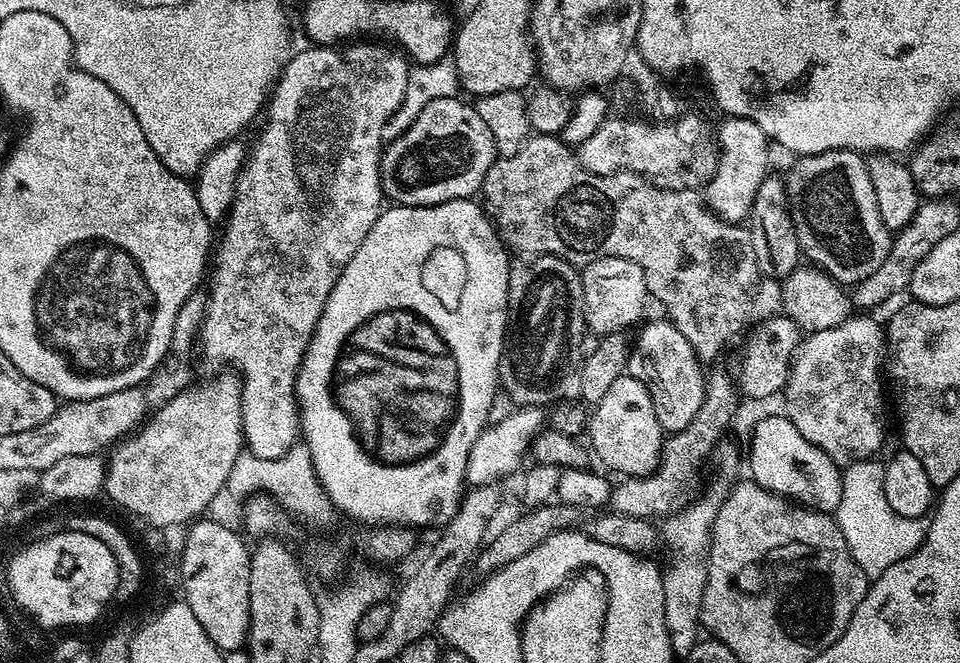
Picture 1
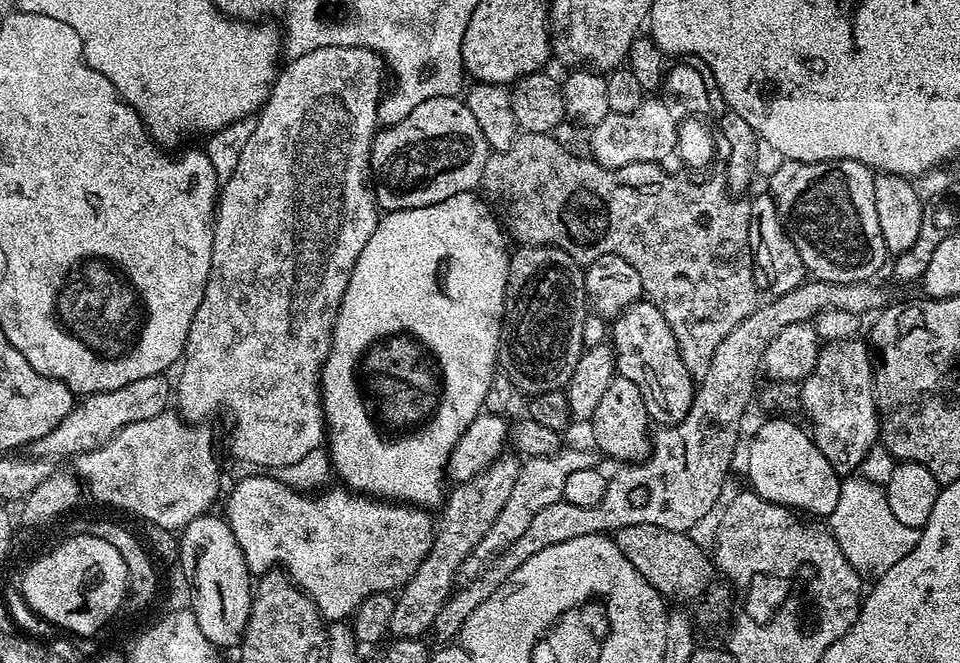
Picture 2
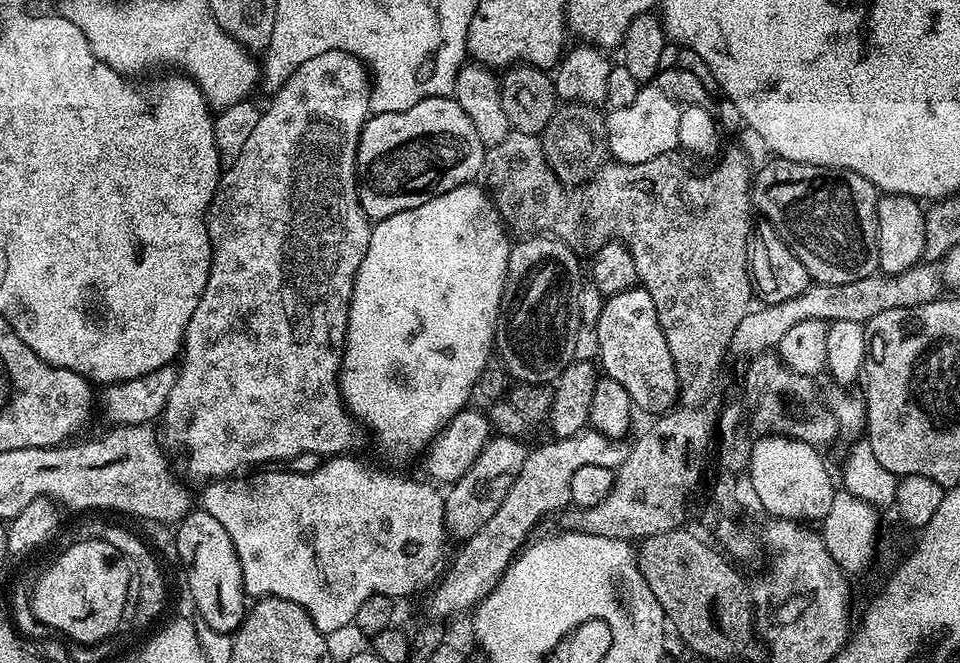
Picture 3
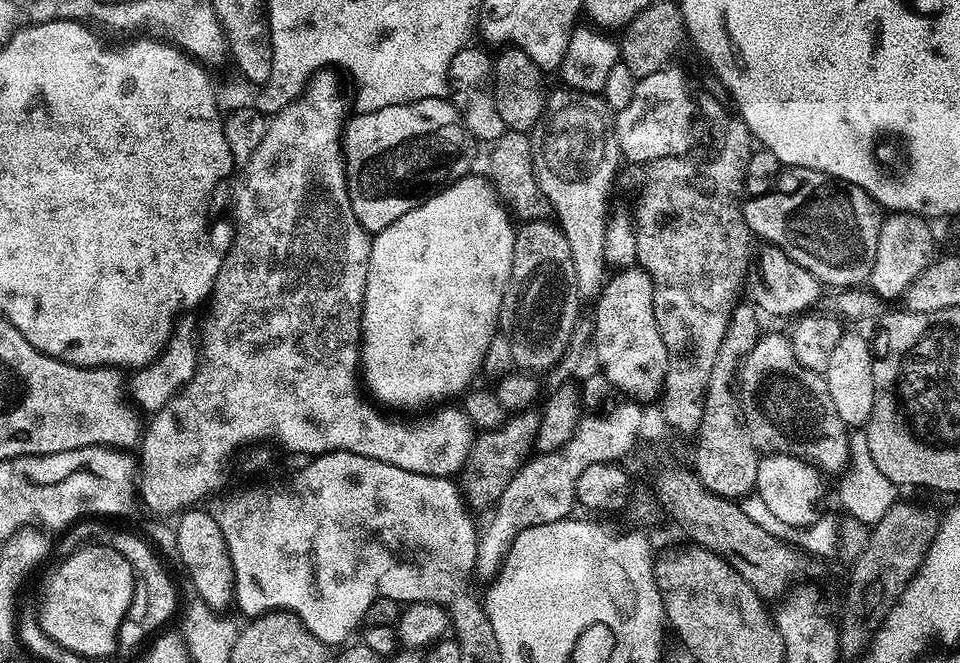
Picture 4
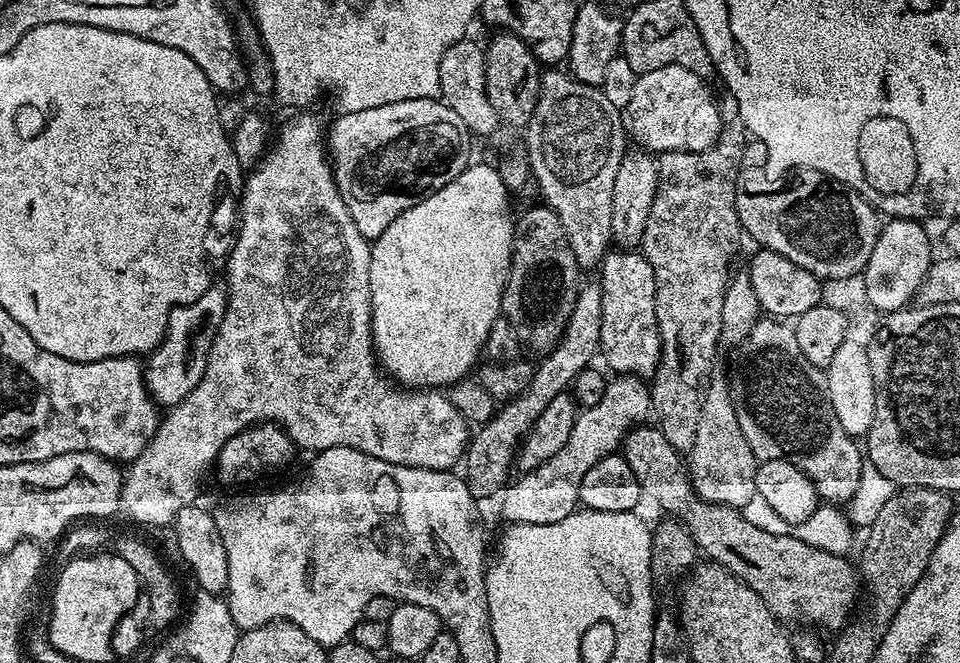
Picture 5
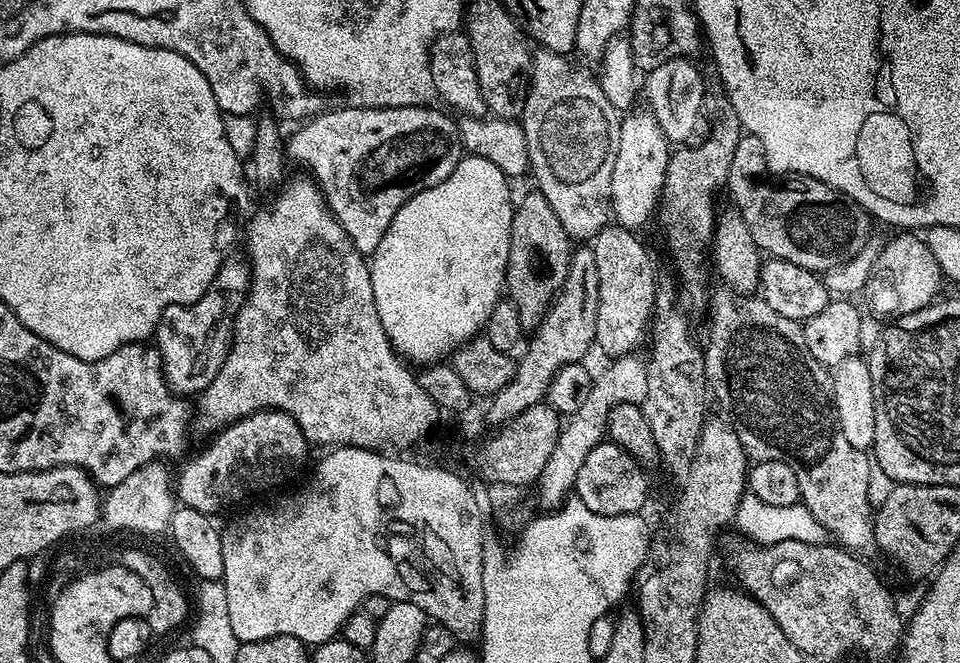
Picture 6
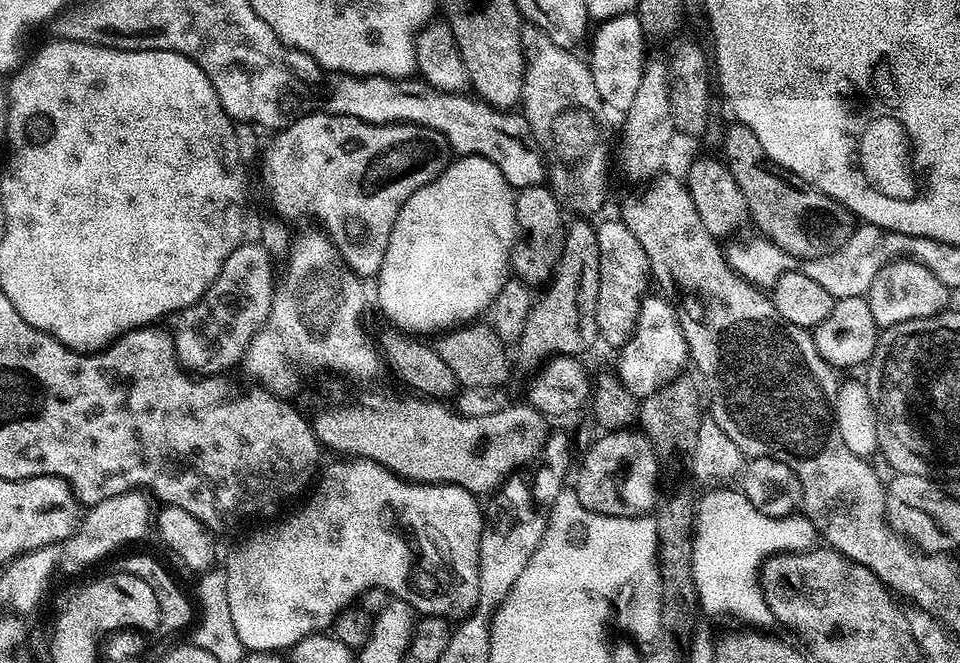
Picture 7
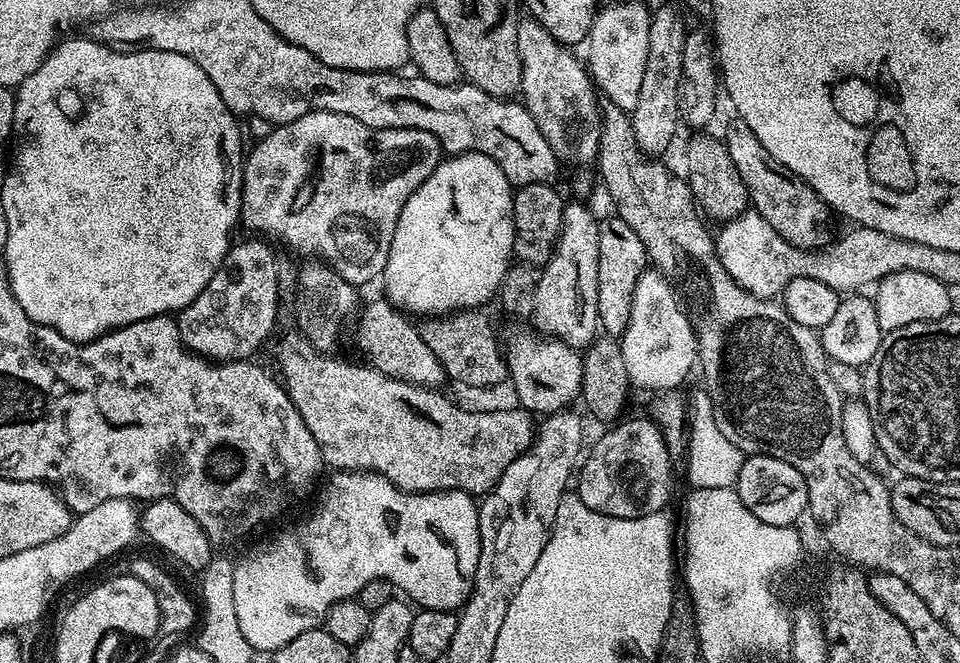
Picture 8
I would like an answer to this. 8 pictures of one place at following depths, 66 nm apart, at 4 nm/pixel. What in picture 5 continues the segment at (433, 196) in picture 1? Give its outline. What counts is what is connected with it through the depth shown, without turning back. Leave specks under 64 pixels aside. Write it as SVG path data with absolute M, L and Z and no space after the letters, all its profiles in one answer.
M414 98L406 102L390 102L386 106L374 106L370 110L346 112L337 115L337 117L337 120L330 124L326 132L326 147L332 161L332 173L336 176L336 185L340 192L344 193L345 197L348 197L346 199L346 210L350 210L350 218L354 218L354 226L358 226L358 230L370 242L374 242L380 237L386 230L386 226L390 226L390 222L394 222L394 218L398 218L403 212L410 210L410 206L414 206L420 200L425 200L430 194L442 190L442 186L454 182L454 178L458 178L458 174L462 174L468 169L470 163L468 155L472 152L474 137L469 132L466 122L462 122L462 118L458 118L458 114L454 114L454 110L450 110L450 106L446 106L443 100L439 98L435 100Z

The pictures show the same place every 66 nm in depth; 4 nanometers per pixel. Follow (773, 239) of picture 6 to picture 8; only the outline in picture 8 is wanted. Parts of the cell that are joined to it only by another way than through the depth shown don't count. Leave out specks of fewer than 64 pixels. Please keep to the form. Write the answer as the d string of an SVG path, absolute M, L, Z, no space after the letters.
M732 118L722 131L722 139L726 150L730 150L730 158L734 158L734 166L738 166L738 174L742 174L751 207L786 242L795 248L816 250L819 244L827 245L833 239L832 228L828 225L830 209L826 201L802 178L774 159L770 150L758 142L758 134L754 134L754 130L750 130L744 120Z

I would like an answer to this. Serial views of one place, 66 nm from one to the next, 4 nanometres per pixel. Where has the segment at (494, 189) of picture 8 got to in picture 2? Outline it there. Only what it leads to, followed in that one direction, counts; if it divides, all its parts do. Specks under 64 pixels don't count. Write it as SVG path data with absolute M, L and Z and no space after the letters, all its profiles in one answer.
M475 191L463 192L425 208L407 208L381 215L374 234L370 234L370 242L366 242L362 254L358 254L358 262L354 262L354 270L332 327L332 345L320 371L319 390L320 403L324 406L326 452L332 471L336 476L340 475L339 483L343 487L357 494L371 494L389 502L411 504L425 510L432 510L437 503L436 508L442 500L440 479L445 479L449 456L470 422L483 411L486 392L498 368L510 248L504 245L506 232L497 213L476 195Z

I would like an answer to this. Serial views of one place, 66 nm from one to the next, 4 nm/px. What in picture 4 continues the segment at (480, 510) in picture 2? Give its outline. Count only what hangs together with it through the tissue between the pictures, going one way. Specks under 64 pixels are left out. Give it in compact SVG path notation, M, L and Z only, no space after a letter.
M529 410L509 415L501 428L489 432L481 431L473 439L470 454L458 473L461 497L471 509L486 510L500 500L506 486L510 486L510 478L514 478L514 474L518 474L525 460L533 455L539 429L540 412Z

